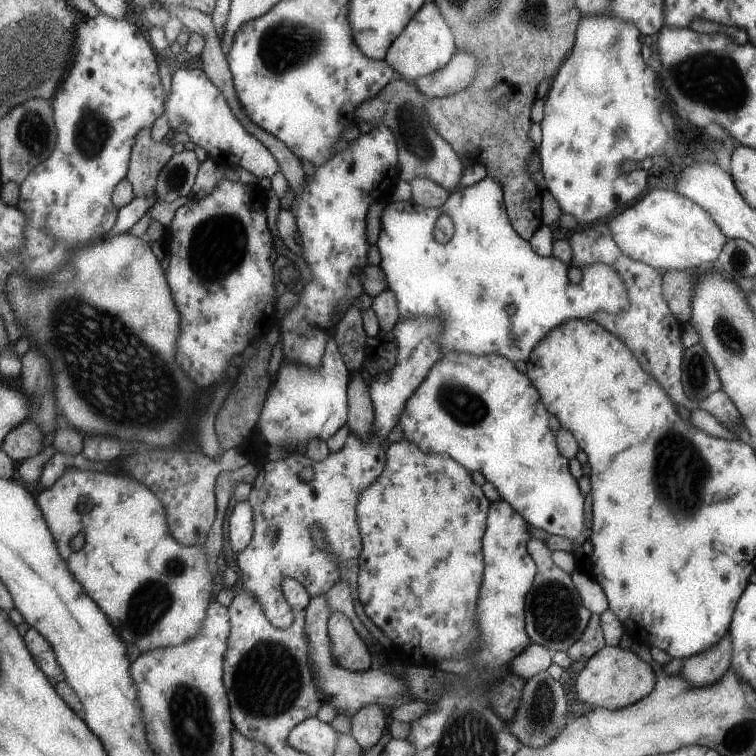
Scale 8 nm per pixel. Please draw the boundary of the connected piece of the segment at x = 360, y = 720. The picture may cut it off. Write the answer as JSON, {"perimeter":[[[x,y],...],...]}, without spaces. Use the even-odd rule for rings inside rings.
{"perimeter":[[[372,704],[356,710],[351,719],[351,733],[364,750],[370,750],[386,728],[386,715],[379,704]]]}

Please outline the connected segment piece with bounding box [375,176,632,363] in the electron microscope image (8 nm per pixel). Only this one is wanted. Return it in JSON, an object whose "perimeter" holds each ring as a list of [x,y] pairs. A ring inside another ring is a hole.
{"perimeter":[[[487,176],[476,184],[459,188],[437,207],[426,208],[410,201],[388,202],[384,208],[375,244],[380,253],[378,264],[387,275],[388,289],[395,291],[397,296],[400,321],[426,314],[430,318],[444,318],[446,328],[444,334],[440,334],[440,346],[444,348],[442,357],[448,352],[462,352],[480,356],[500,354],[513,363],[528,361],[536,344],[556,326],[571,320],[594,320],[596,312],[622,315],[632,308],[629,289],[622,278],[616,276],[612,266],[578,266],[582,279],[574,284],[568,278],[568,268],[574,266],[572,262],[562,262],[554,255],[540,256],[513,226],[507,213],[503,186],[495,178]],[[443,213],[450,214],[455,225],[455,233],[446,244],[438,243],[432,235],[434,223]],[[592,282],[600,282],[604,296],[610,296],[610,300],[600,300],[602,294]]]}

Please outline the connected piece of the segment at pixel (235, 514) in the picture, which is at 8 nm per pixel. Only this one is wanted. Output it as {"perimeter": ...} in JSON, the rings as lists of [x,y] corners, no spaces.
{"perimeter":[[[250,500],[238,502],[228,518],[228,540],[234,552],[238,553],[250,544],[254,525],[254,510]]]}

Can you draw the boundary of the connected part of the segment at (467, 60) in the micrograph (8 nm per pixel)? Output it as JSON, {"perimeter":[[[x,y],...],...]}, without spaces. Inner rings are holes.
{"perimeter":[[[457,50],[443,69],[417,78],[413,83],[427,99],[454,96],[464,92],[474,82],[478,66],[480,60],[471,51]]]}

